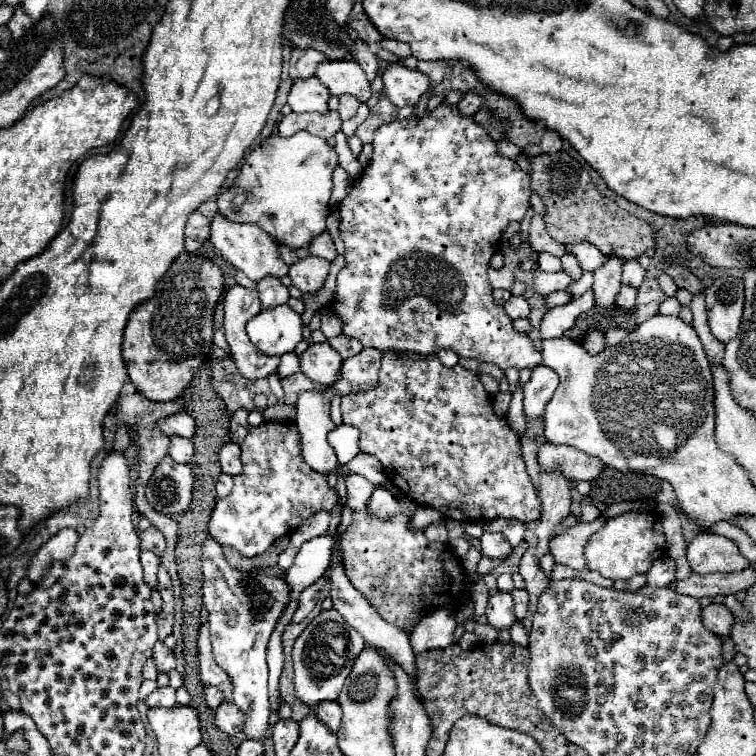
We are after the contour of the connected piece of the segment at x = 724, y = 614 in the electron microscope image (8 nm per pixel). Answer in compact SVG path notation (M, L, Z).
M712 603L708 607L702 609L702 619L704 619L704 625L720 635L720 637L730 637L730 631L732 631L732 625L734 625L734 617L732 613L728 611L726 605L718 605L718 603Z

